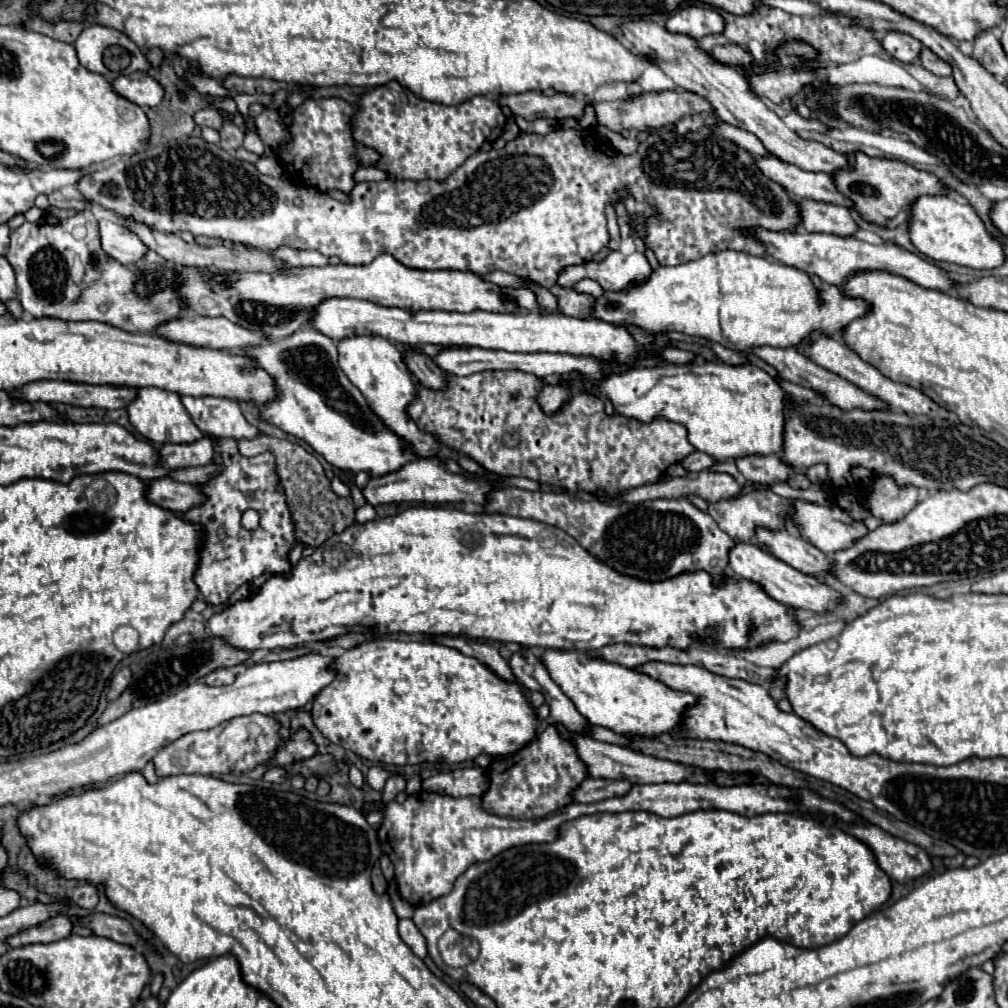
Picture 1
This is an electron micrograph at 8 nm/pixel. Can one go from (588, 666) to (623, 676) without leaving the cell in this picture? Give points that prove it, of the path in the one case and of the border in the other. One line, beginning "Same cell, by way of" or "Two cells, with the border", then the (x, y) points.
Same cell, by way of (606, 672)

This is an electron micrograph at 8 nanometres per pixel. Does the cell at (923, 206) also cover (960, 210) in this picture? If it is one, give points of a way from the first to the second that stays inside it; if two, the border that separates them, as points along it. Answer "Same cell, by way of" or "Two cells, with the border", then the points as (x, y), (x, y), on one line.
Same cell, by way of (940, 205)

